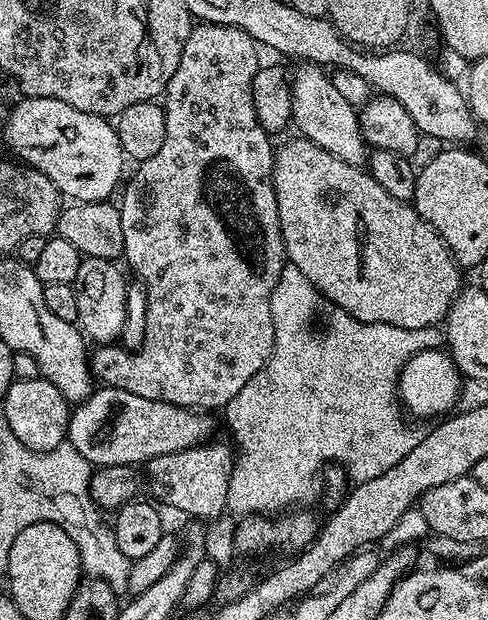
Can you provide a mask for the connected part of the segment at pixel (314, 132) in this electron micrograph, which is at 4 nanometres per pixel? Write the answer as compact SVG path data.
M301 63L291 73L293 91L293 119L297 125L296 132L306 137L311 143L323 147L323 151L331 151L343 163L364 166L367 161L367 146L361 134L361 118L358 110L335 88L332 76L322 66Z

